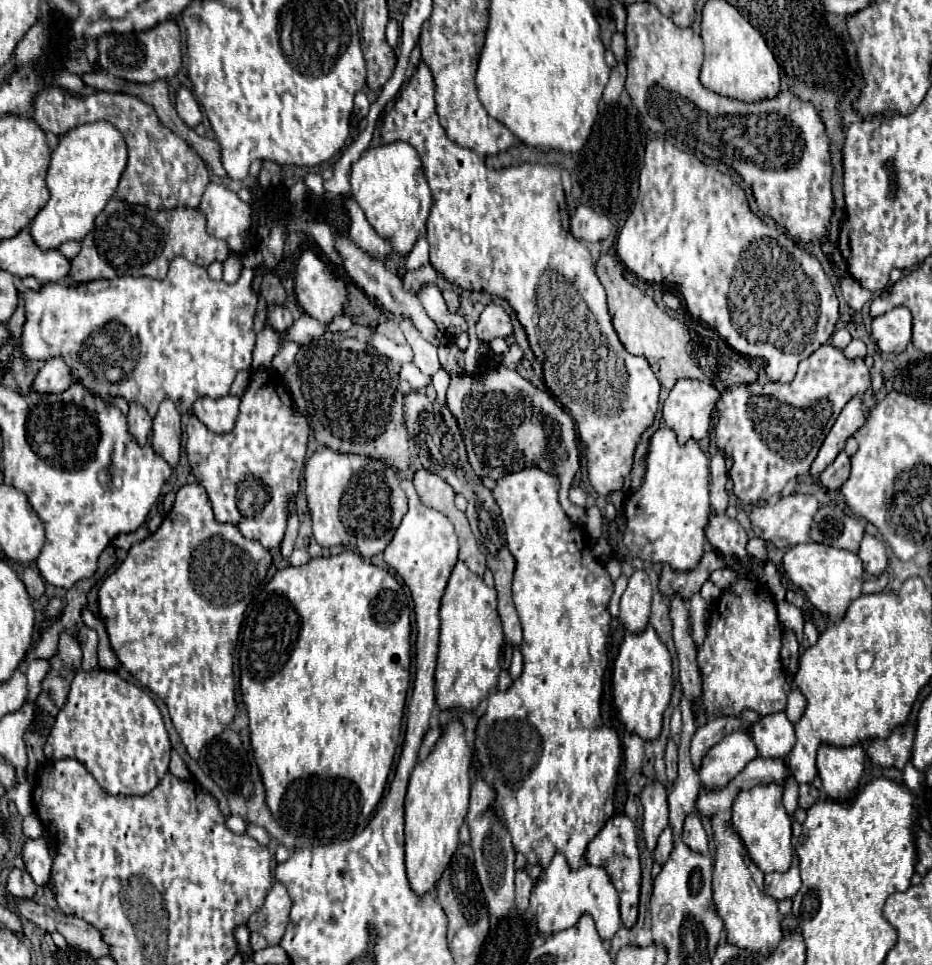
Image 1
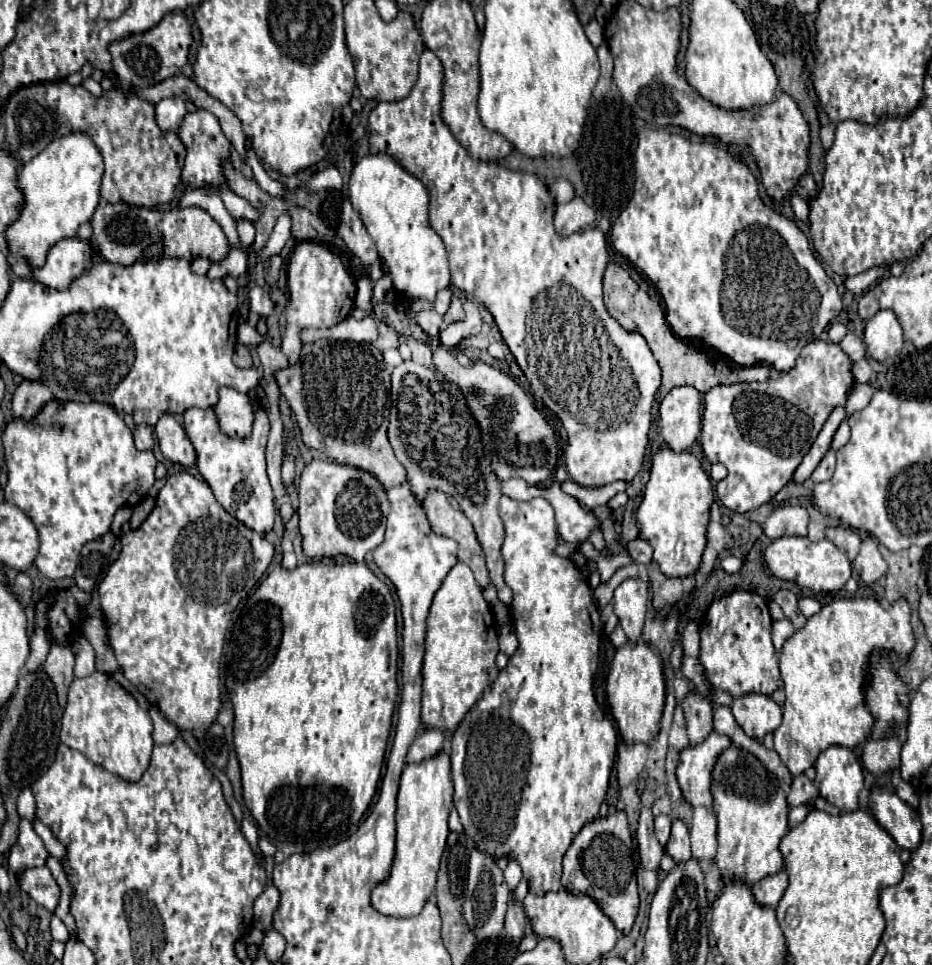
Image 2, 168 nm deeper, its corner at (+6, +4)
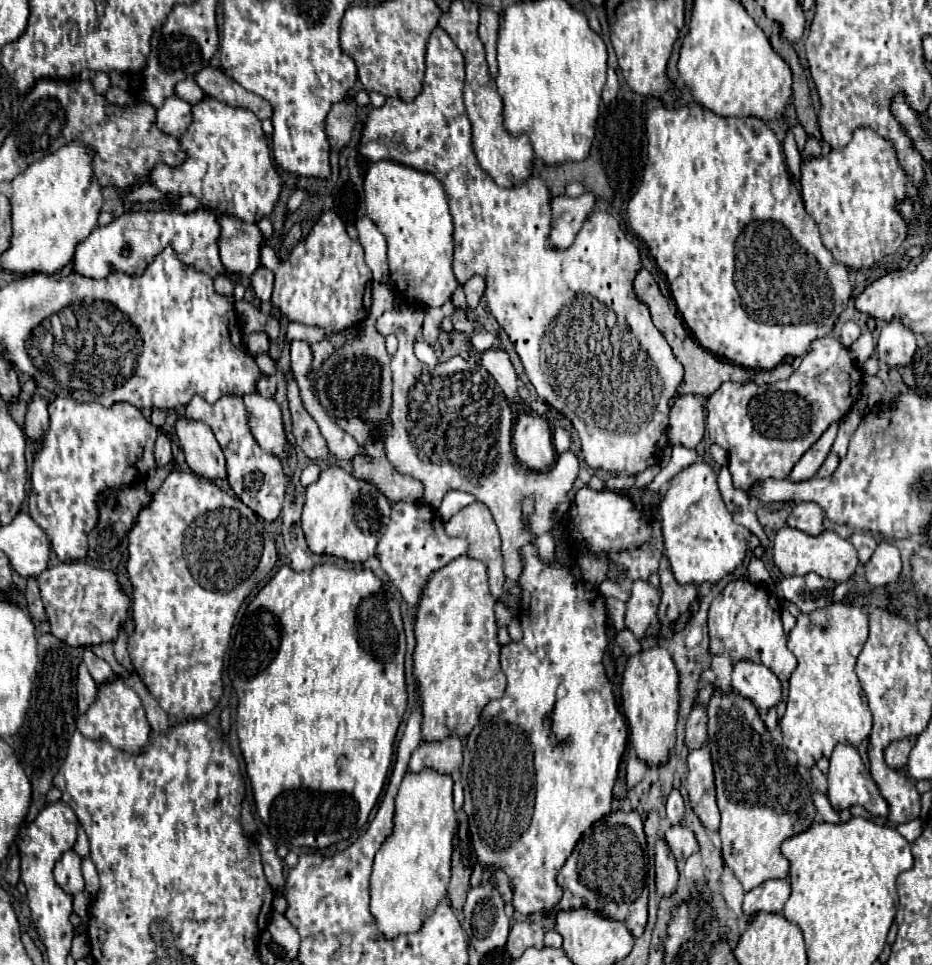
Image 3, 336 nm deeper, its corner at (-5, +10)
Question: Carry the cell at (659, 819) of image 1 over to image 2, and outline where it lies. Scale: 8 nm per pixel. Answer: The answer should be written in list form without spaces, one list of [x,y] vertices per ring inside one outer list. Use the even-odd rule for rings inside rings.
[[[649,807],[641,809],[635,837],[637,837],[637,843],[639,843],[641,865],[647,867],[647,869],[657,871],[661,855],[663,855],[663,849],[661,849],[661,845],[657,843],[657,839],[653,835],[653,813],[651,813]]]

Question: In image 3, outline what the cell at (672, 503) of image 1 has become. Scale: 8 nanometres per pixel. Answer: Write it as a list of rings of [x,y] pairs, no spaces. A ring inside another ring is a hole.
[[[696,461],[670,481],[670,489],[660,503],[660,515],[666,555],[680,585],[716,585],[724,575],[742,565],[748,549],[748,537],[752,533],[734,523],[732,513],[726,509],[718,491],[716,471],[708,463]]]

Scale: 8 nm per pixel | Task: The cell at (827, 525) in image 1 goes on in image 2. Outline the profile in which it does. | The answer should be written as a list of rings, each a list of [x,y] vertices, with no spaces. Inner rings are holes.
[[[837,525],[837,527],[825,527],[825,537],[829,541],[833,541],[847,557],[849,561],[853,561],[859,553],[859,545],[861,545],[861,537],[857,535],[855,529],[845,527],[845,525]]]

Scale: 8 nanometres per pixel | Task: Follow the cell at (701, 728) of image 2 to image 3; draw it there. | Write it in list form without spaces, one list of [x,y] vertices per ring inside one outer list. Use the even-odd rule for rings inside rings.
[[[694,707],[686,723],[686,747],[690,751],[706,743],[706,725],[708,725],[706,707]]]

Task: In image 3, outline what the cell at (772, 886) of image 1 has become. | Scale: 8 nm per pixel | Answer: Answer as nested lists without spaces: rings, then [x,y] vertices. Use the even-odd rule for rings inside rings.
[[[770,879],[746,893],[742,905],[744,919],[750,921],[758,911],[780,913],[788,897],[790,897],[790,883],[786,879]]]

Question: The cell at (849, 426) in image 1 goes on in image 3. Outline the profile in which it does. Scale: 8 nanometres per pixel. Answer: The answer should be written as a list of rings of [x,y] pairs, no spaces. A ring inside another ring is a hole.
[[[838,423],[830,425],[822,433],[822,437],[794,465],[794,469],[790,473],[790,481],[806,481],[806,479],[812,479],[816,475],[816,471],[824,463],[824,457],[828,457],[828,453],[830,453],[830,447],[832,447],[832,443],[836,439],[836,431],[838,431]]]

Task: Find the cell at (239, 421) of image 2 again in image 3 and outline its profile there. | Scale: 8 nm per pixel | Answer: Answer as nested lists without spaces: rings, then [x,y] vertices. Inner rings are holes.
[[[258,393],[246,395],[244,403],[248,407],[248,425],[258,445],[282,461],[288,459],[288,441],[278,403]]]

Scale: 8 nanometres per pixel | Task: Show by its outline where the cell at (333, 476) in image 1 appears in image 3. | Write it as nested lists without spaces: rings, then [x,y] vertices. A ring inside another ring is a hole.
[[[328,467],[316,483],[306,487],[302,531],[312,553],[326,553],[352,563],[364,563],[374,555],[376,545],[388,527],[388,517],[388,499],[374,485],[356,479],[340,467]]]

